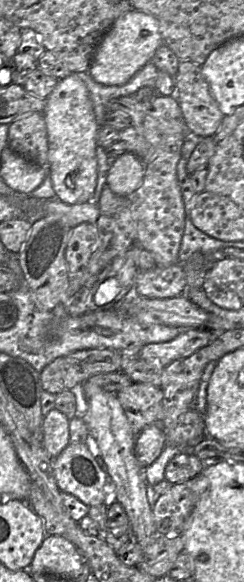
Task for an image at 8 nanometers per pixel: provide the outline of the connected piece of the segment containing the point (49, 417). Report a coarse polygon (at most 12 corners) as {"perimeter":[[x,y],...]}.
{"perimeter":[[55,408],[43,418],[43,447],[53,459],[70,443],[70,420]]}

